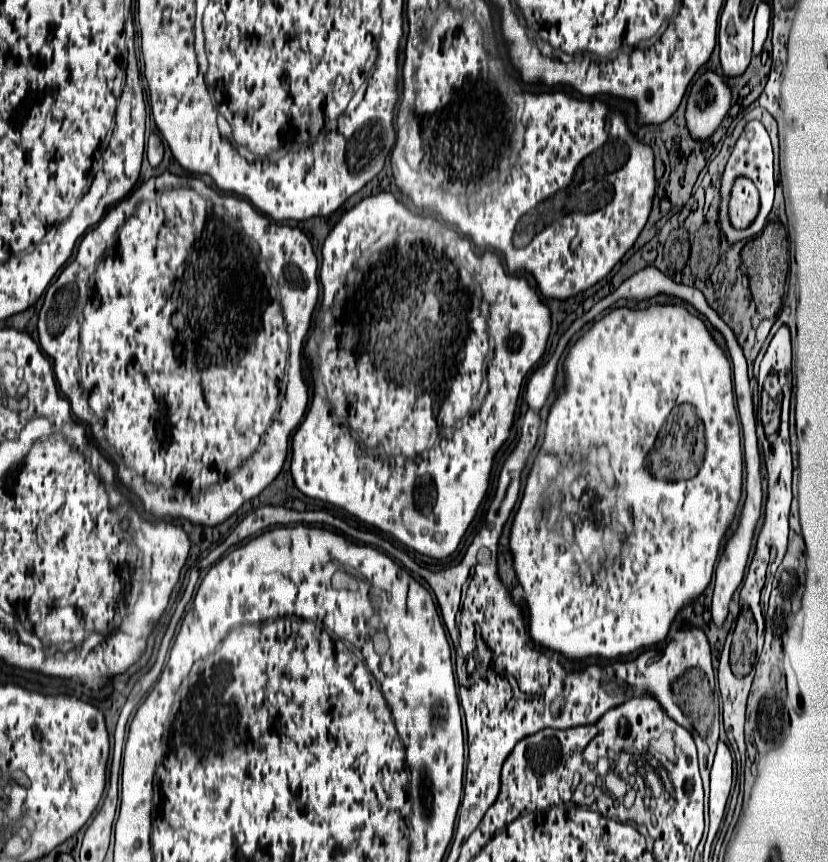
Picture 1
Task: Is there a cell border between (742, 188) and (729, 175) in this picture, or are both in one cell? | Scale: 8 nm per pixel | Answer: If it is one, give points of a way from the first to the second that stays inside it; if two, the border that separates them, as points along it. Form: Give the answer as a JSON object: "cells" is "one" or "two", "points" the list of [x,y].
{"cells":"two","points":[[749,227],[753,225],[760,210],[760,194],[755,183],[746,176],[739,176],[733,182],[728,203]]}

